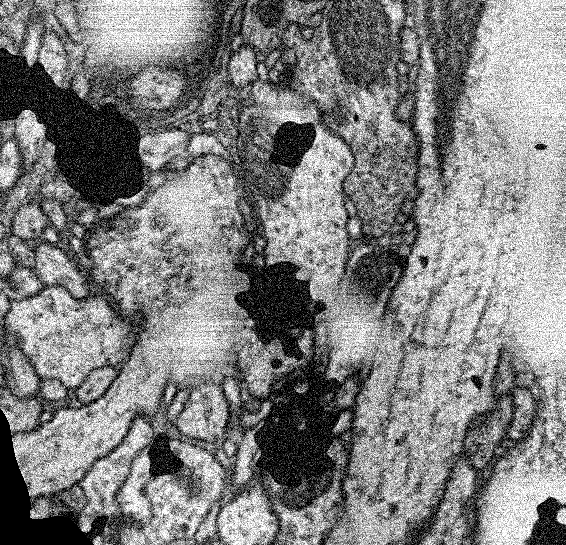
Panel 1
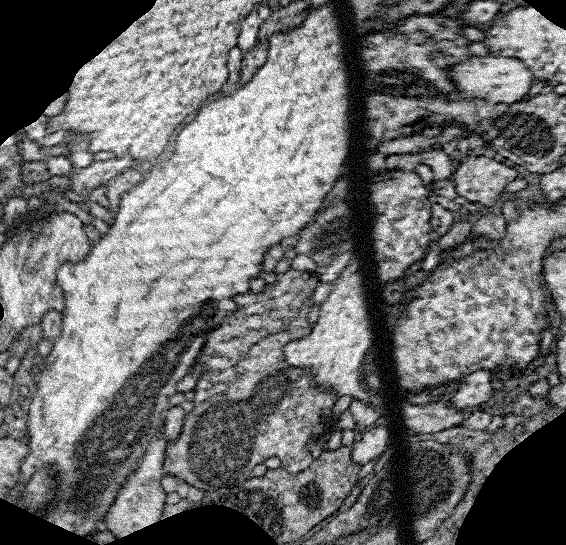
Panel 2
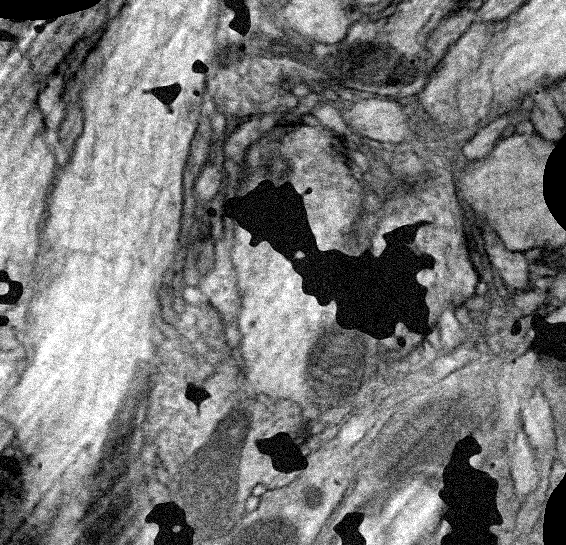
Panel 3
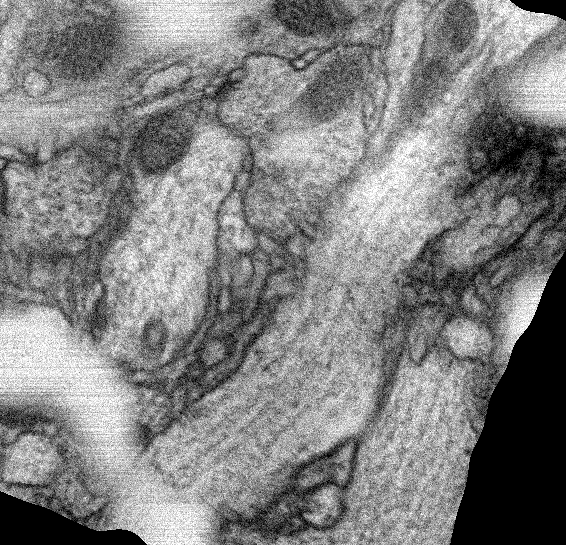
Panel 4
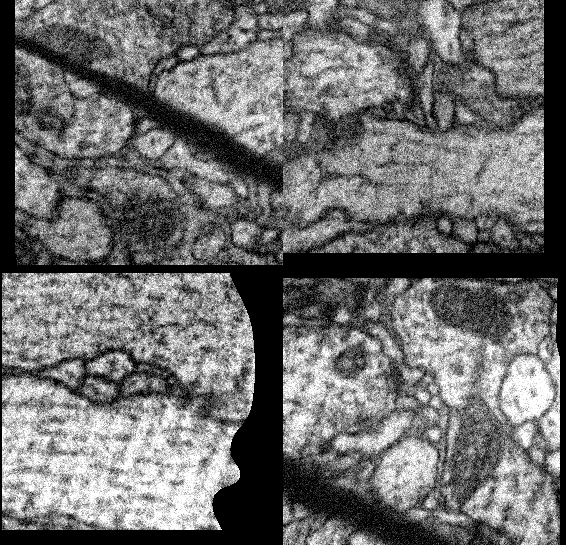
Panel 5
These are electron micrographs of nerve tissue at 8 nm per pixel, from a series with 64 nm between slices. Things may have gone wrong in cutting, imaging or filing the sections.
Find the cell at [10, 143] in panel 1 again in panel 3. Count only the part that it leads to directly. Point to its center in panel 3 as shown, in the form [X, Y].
[524, 372]

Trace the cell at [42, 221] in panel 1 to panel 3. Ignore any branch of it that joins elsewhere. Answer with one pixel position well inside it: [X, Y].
[531, 300]

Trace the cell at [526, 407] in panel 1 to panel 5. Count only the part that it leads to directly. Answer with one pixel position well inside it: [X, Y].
[113, 365]

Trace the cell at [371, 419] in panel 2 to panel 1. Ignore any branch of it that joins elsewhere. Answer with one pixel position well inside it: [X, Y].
[266, 93]

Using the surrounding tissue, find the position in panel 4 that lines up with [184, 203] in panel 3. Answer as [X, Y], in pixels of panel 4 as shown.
[247, 347]

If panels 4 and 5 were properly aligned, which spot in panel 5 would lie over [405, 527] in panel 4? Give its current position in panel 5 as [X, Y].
[89, 285]

